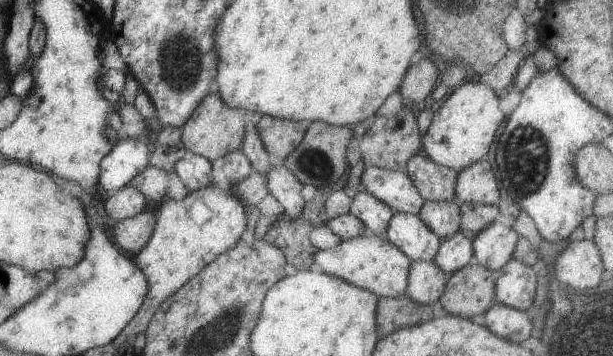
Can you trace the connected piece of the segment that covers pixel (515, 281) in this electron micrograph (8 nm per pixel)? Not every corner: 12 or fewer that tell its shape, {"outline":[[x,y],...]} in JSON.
{"outline":[[509,259],[499,270],[494,302],[532,305],[539,272]]}

